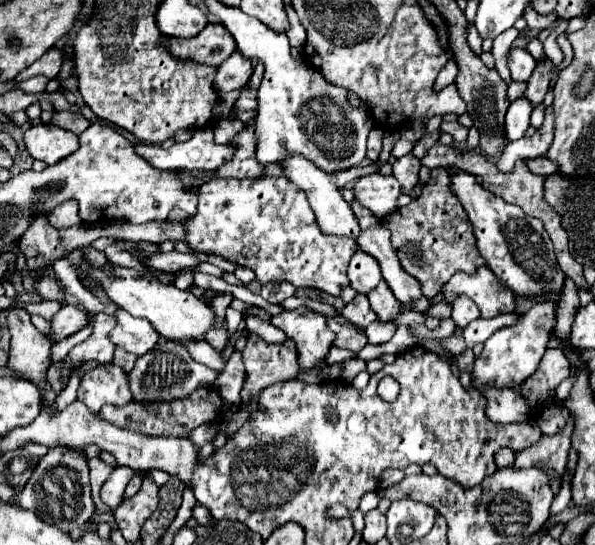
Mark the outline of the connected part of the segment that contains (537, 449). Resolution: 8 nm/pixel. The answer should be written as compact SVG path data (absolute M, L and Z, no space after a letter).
M574 420L568 422L568 426L552 436L542 436L534 446L528 446L524 450L514 452L514 466L512 468L530 468L538 466L540 470L548 472L552 470L556 478L550 478L550 484L556 496L560 489L560 478L566 472L568 452L570 452L570 434L572 434Z

